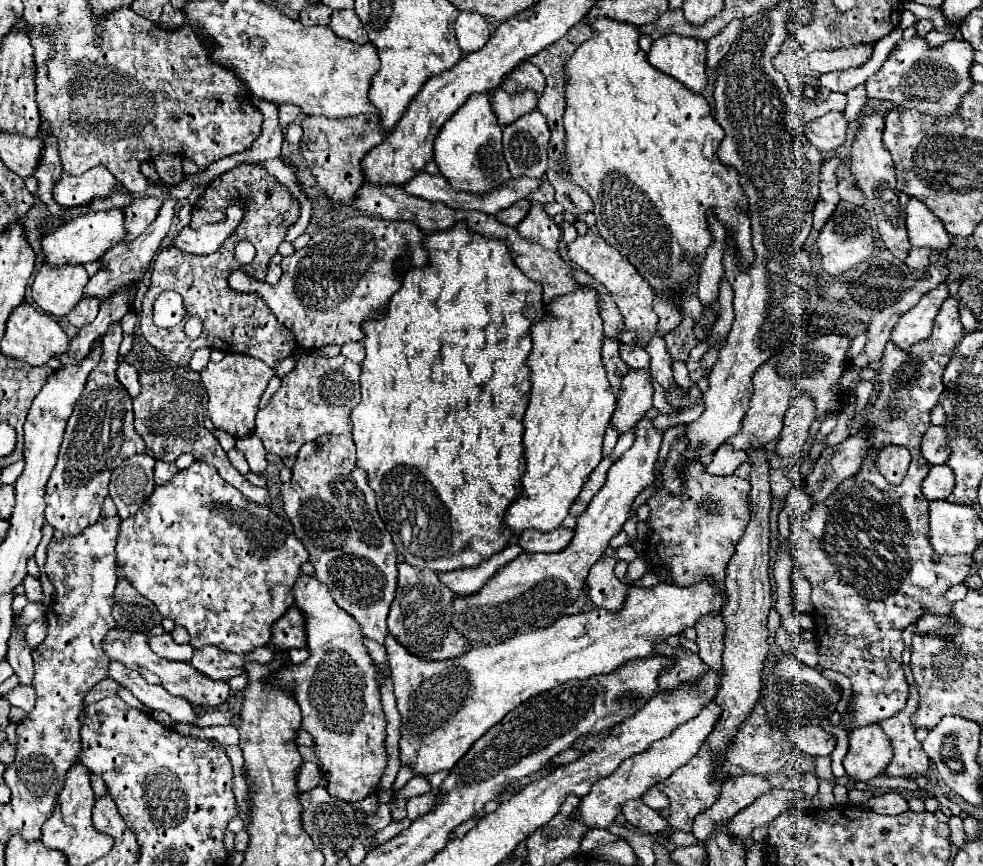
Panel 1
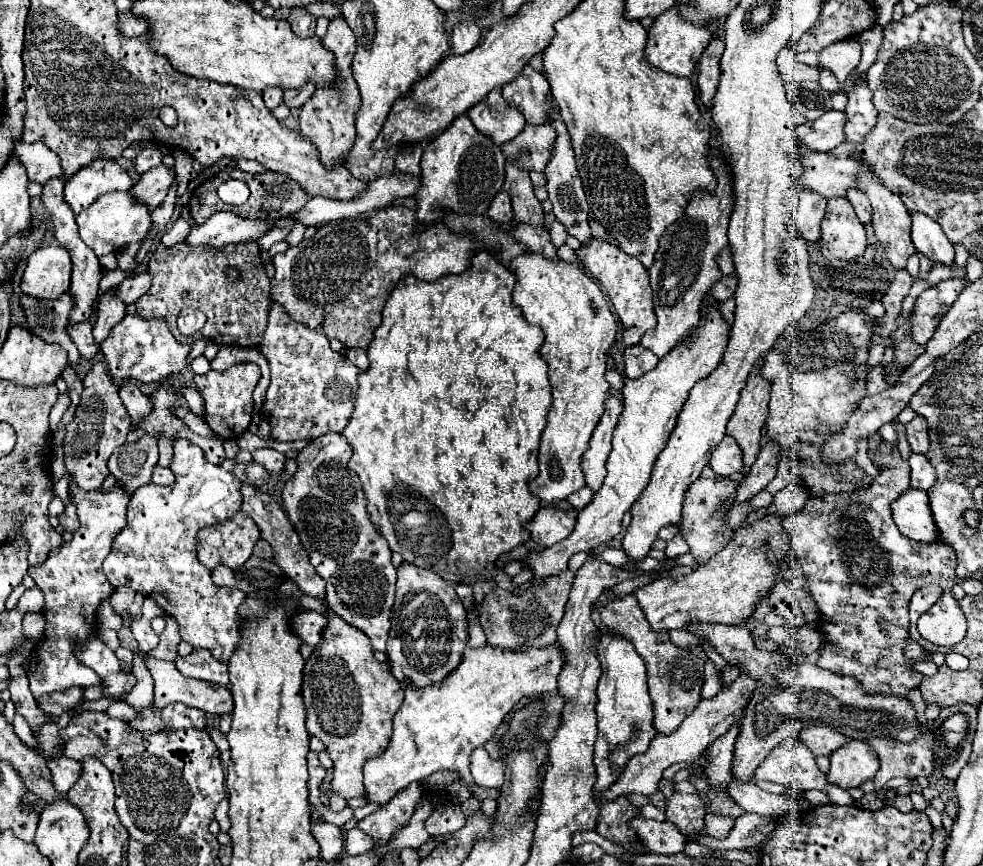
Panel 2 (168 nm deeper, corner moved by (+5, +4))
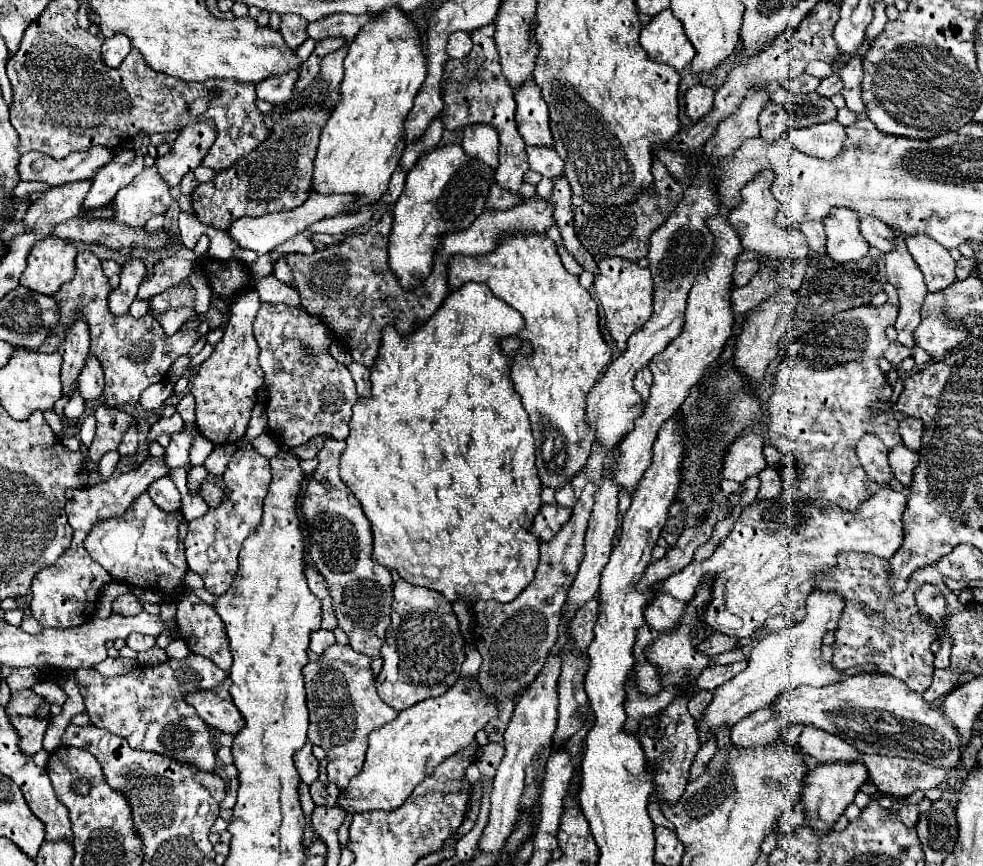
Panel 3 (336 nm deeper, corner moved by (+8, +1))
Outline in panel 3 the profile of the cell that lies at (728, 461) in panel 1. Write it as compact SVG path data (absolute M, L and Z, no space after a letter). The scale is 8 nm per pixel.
M743 433L727 451L723 463L723 479L739 481L759 475L767 467L763 457L763 437L757 433Z

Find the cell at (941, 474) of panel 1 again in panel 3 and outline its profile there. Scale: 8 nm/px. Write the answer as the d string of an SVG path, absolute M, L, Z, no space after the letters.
M905 445L893 447L889 451L889 467L891 467L895 479L899 479L905 487L911 485L913 469L917 467L917 463L919 463L919 453L907 449Z

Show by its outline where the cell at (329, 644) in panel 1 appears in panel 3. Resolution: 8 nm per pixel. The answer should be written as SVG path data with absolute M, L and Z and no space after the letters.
M331 645L323 651L319 661L307 663L303 669L307 709L311 715L307 737L313 745L325 749L327 779L337 787L347 787L347 783L361 771L369 733L399 715L379 699L375 691L375 675L369 665L371 659L353 651L349 645Z

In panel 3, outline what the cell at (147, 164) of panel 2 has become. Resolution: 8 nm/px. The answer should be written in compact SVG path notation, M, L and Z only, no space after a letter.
M135 143L135 147L137 147L137 155L135 155L135 161L131 165L109 163L101 171L97 171L97 175L93 177L93 187L83 201L85 209L109 205L109 201L113 201L117 191L123 189L125 185L129 185L135 179L135 175L143 171L143 167L145 167L143 155L147 153L147 149L141 147L139 143Z

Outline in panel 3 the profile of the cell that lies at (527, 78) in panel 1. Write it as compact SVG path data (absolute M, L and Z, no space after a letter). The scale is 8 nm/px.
M527 81L519 89L515 89L515 101L517 101L515 119L525 145L551 147L553 137L549 131L549 113L537 83Z

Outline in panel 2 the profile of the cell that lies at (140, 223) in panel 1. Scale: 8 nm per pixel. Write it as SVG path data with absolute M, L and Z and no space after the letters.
M156 166L152 170L148 170L140 182L136 186L132 186L130 194L138 200L144 202L144 206L148 206L148 212L154 212L166 198L168 188L174 182L174 170L168 166Z

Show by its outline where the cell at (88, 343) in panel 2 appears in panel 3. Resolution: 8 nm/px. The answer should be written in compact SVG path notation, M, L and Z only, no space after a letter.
M89 355L85 367L79 375L79 393L85 401L97 401L103 395L103 387L105 387L103 369L101 369L99 361L93 355Z

